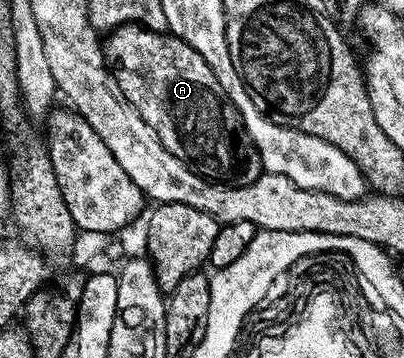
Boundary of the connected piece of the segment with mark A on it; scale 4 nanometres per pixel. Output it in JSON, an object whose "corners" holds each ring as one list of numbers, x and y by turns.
{"corners":[[120,24,104,37,103,51,105,64,127,102,139,110,143,122,159,134,159,142,163,142,165,149,175,154,175,158,189,165,205,180,230,184,233,188,247,186,262,176,261,155,253,139,246,134,244,124,239,122,235,106,225,97,223,86,219,86,219,78,215,78,211,66,203,62,201,55,187,41,165,32,152,32,142,24]]}

